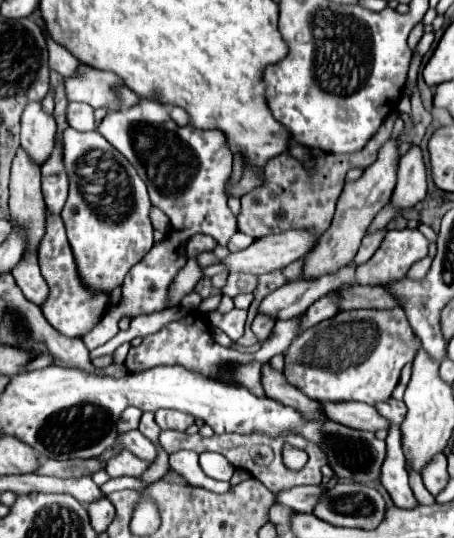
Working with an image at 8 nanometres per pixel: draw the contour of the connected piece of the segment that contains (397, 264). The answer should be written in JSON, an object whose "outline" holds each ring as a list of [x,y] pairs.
{"outline":[[[400,229],[400,231],[388,231],[380,249],[374,253],[374,257],[358,267],[358,283],[354,285],[386,285],[386,281],[394,281],[398,277],[404,277],[408,269],[424,259],[428,255],[428,239],[418,229]]]}

